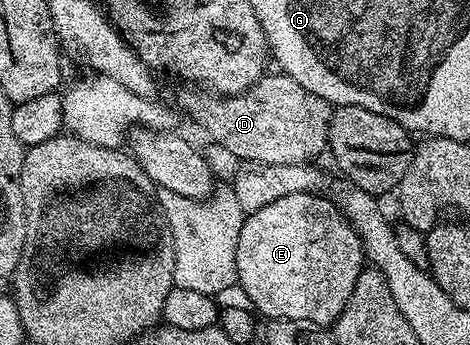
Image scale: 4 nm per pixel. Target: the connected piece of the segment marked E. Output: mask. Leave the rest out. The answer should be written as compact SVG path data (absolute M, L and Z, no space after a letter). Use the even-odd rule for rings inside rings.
M313 192L288 194L288 198L279 198L277 202L264 206L264 210L251 212L243 219L234 246L234 265L238 271L236 284L246 291L255 313L263 312L266 318L307 320L330 326L344 310L352 294L352 286L356 286L356 278L364 267L362 243L333 199L326 197L325 200L324 197Z

